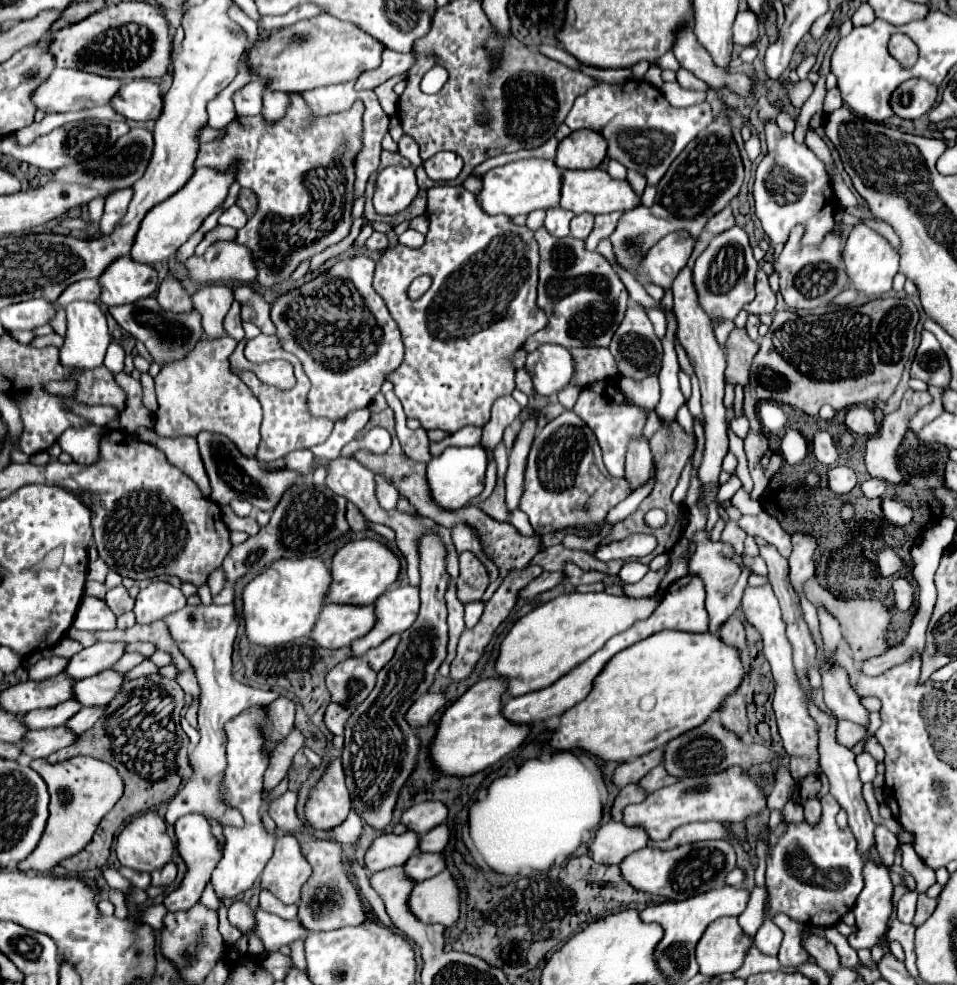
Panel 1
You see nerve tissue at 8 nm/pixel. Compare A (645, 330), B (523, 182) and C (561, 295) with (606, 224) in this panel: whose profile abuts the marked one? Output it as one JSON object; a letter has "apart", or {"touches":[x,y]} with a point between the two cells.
{"A":"apart","B":"apart","C":{"touches":[587,249]}}

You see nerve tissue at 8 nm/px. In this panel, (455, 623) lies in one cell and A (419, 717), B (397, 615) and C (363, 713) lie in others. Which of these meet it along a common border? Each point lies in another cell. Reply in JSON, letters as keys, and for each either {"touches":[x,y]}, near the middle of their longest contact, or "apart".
{"A":"apart","B":"apart","C":{"touches":[446,618]}}

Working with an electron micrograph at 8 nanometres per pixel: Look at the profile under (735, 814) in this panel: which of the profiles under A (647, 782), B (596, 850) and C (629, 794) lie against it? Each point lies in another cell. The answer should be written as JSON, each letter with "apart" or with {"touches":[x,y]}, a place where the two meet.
{"A":{"touches":[664,787]},"B":{"touches":[638,824]},"C":{"touches":[631,804]}}

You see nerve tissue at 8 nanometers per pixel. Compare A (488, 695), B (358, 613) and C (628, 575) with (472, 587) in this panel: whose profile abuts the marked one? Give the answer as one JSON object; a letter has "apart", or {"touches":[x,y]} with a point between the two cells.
{"A":"apart","B":"apart","C":"apart"}

